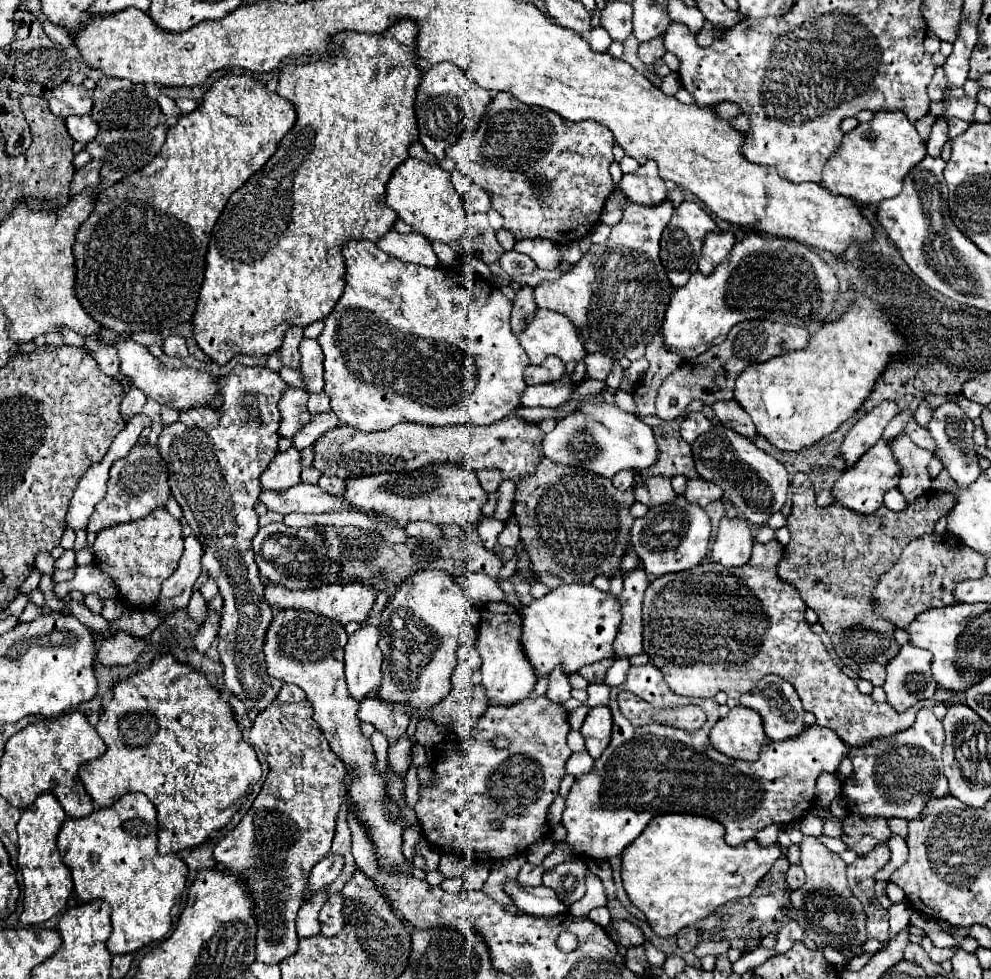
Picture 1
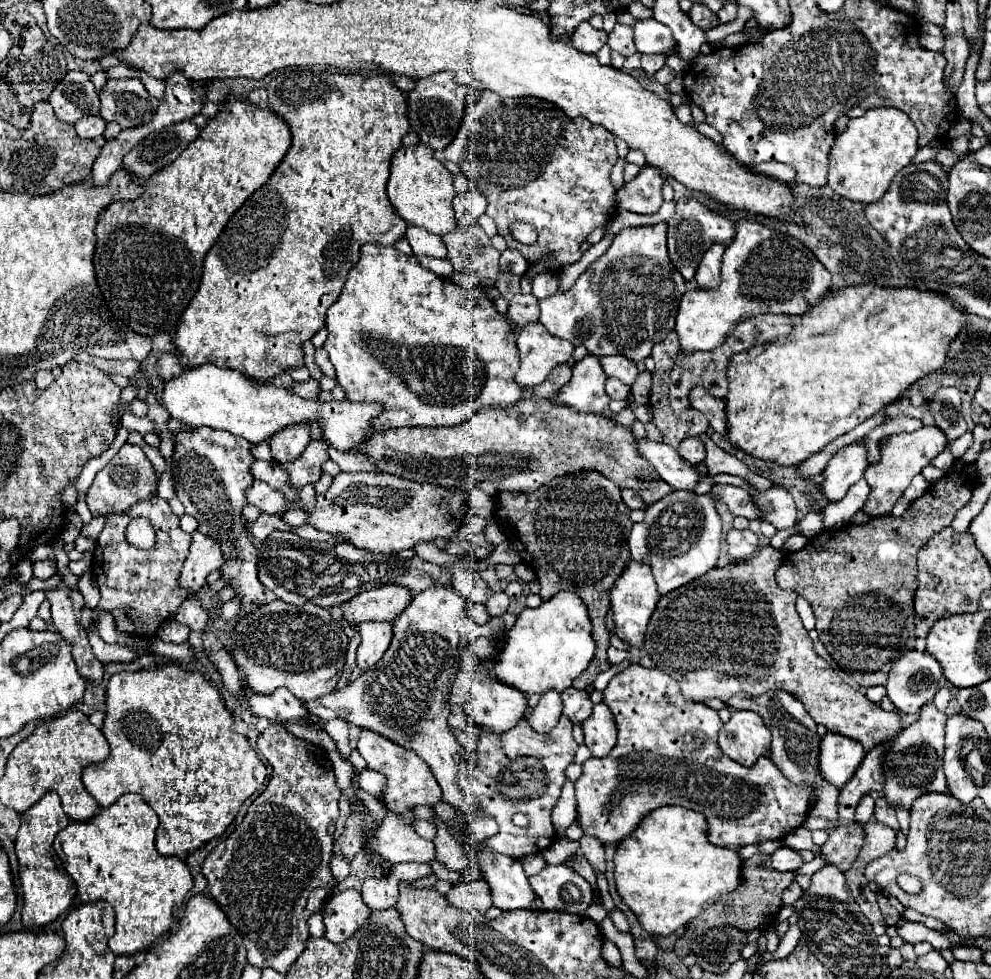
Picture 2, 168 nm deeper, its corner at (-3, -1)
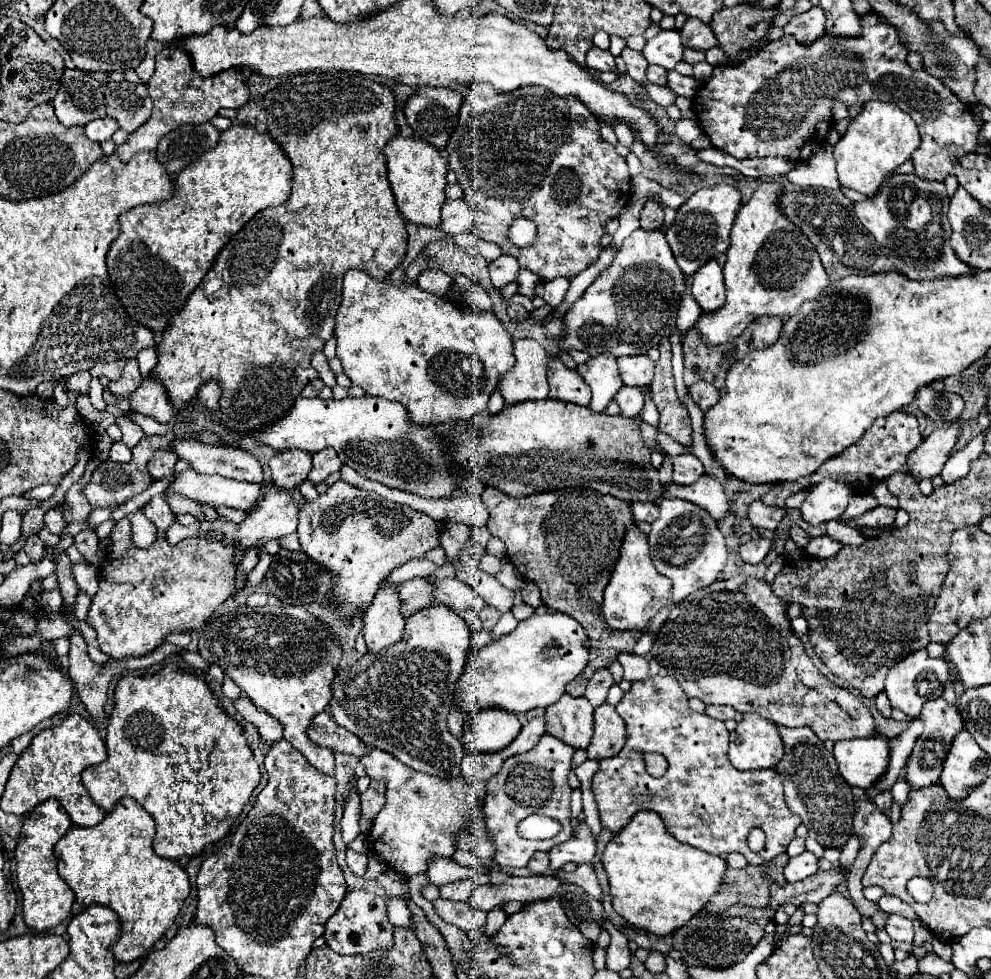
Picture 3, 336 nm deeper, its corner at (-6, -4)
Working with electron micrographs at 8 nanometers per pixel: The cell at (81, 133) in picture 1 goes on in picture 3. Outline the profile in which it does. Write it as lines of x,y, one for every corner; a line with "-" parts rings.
104,117
104,119
94,119
90,121
86,127
86,137
96,141
96,143
102,143
106,139
110,139
114,135
114,131
120,129
118,121
114,121
112,117

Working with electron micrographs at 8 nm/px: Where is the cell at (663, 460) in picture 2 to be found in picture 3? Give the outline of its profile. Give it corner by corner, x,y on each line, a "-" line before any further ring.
702,475
690,487
670,485
668,495
686,499
694,505
700,505
702,509
706,509
710,513
710,517
714,517
714,521
722,521
730,511
730,503
728,503
728,497
726,497
726,491
724,491
722,483
708,477
708,475

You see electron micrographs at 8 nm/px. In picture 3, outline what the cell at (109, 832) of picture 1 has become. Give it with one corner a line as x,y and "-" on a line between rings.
122,797
116,807
94,827
72,827
56,843
58,873
74,891
82,907
106,905
118,913
122,937
112,951
116,961
130,963
144,957
164,931
174,923
184,899
190,895
186,869
178,861
156,857
152,851
156,827
154,819
130,797

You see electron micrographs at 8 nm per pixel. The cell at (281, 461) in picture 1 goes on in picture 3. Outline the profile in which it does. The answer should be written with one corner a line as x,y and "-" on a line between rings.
324,449
322,453
314,453
312,461
314,461
314,467
312,467
310,475
308,475
308,479
312,483
324,481
330,473
340,471
340,467
342,467
342,461
338,459
338,455
336,455
334,449

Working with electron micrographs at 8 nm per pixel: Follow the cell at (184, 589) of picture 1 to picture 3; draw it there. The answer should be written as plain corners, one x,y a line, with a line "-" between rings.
266,491
266,497
260,501
258,509
254,509
242,523
230,523
226,519
218,521
196,521
194,525
184,526
180,523
172,523
166,531
166,539
169,544
176,545
185,538
206,537
206,539
218,539
226,545
240,545
242,549
256,547
258,541
268,541
276,537
284,537
290,533
296,533
298,527
298,513
300,513
302,503
294,501
294,497
288,491

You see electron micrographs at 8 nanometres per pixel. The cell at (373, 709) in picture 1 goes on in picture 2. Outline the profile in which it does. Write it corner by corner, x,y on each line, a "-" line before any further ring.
371,730
361,732
357,748
359,748
361,756
367,760
367,766
371,766
373,770
381,770
387,776
385,802
389,804
391,810
405,816
407,822
413,820
413,816
409,814
409,808
413,808
415,804
433,806
435,802
441,800
441,790
439,790
439,784
435,782
435,776
431,774
431,768
415,752
411,752
403,746
395,746
395,742
391,742
389,738
383,738
379,734
373,734

